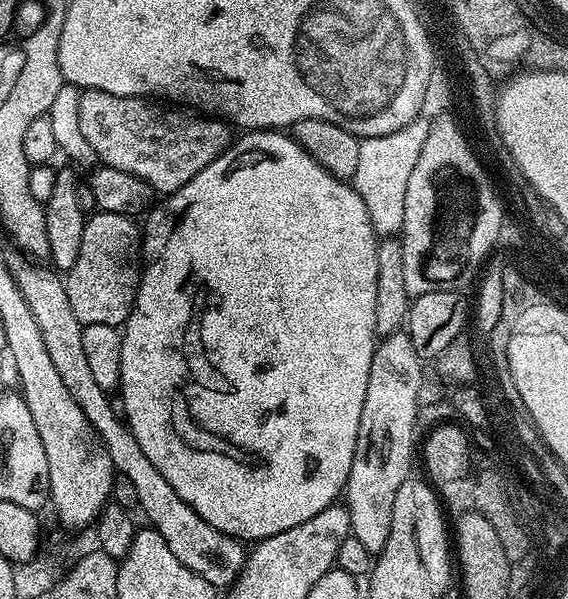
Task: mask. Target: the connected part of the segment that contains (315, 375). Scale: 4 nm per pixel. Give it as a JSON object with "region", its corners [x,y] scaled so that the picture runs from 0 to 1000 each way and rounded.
{"region":[[[449,215],[423,224],[424,230],[412,234],[389,257],[386,257],[336,306],[322,306],[322,312],[310,316],[306,322],[289,331],[285,342],[276,342],[262,356],[262,364],[252,372],[252,401],[248,404],[248,424],[252,447],[246,451],[246,469],[241,476],[241,492],[236,499],[234,516],[222,533],[213,558],[213,639],[210,658],[222,674],[220,703],[227,718],[238,726],[245,746],[252,746],[252,760],[273,773],[273,781],[301,813],[308,813],[308,826],[322,833],[347,855],[379,886],[393,886],[400,893],[417,898],[426,907],[451,907],[467,896],[491,893],[491,886],[505,886],[512,880],[526,880],[526,873],[540,873],[562,853],[569,853],[577,843],[588,841],[606,825],[607,808],[618,786],[618,766],[625,760],[625,740],[632,726],[632,693],[639,693],[639,666],[646,659],[646,626],[653,626],[653,599],[660,581],[660,469],[662,469],[662,426],[667,397],[657,387],[653,369],[646,359],[646,349],[639,346],[639,336],[621,317],[620,307],[599,302],[590,292],[583,292],[533,245],[514,225],[486,215]]]}

